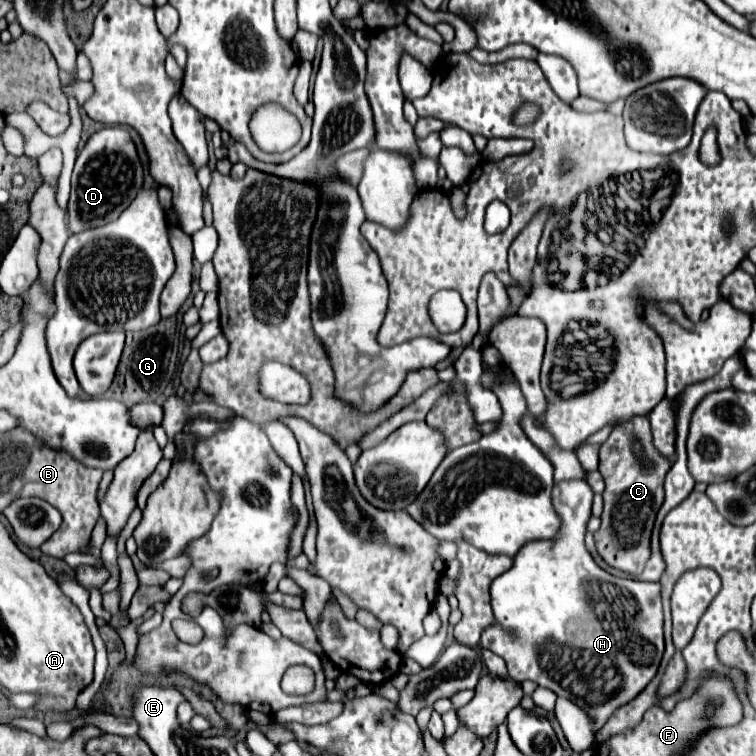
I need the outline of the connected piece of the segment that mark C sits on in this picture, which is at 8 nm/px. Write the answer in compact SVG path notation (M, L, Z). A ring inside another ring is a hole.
M632 417L630 421L624 421L616 425L606 439L606 443L600 447L600 469L602 477L606 481L604 489L604 513L602 513L602 525L594 533L596 549L602 555L602 559L620 571L626 571L630 575L638 575L644 569L644 563L650 555L650 533L656 519L656 513L664 501L664 475L670 469L668 459L660 459L656 451L652 451L650 443L650 423L648 417ZM638 441L642 445L644 457L654 463L652 467L642 467L638 455L632 451L632 443ZM606 517L610 519L610 525L614 527L616 535L612 531L606 531Z

